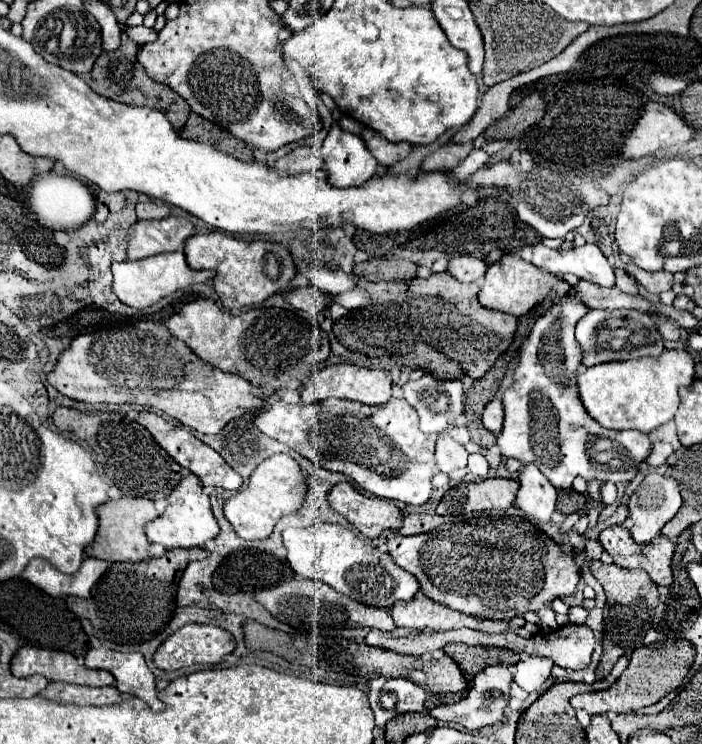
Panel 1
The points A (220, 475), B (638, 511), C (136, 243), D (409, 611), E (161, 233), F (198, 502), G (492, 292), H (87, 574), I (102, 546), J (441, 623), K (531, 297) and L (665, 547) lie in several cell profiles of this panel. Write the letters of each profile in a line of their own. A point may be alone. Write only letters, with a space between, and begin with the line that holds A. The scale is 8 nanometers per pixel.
A
B
C E
D J
F
G K
H
I
L

